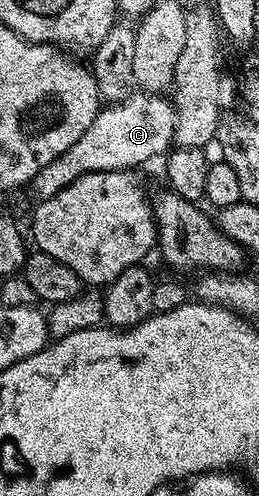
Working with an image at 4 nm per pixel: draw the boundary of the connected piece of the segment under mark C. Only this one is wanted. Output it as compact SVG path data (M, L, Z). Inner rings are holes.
M135 92L123 102L106 104L99 109L96 120L88 124L88 132L68 148L52 164L44 164L34 177L32 189L38 200L53 200L60 191L68 188L75 178L101 170L128 170L142 166L154 157L165 155L174 146L176 112L174 103L162 94Z

